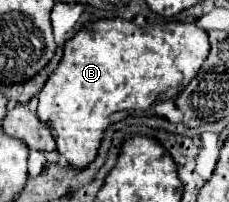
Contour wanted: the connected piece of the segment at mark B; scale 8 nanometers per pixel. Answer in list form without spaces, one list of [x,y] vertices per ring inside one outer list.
[[[97,19],[65,43],[63,57],[47,77],[37,115],[55,131],[57,151],[73,165],[89,165],[99,149],[103,131],[119,119],[107,119],[115,111],[149,115],[155,103],[175,99],[197,75],[209,55],[209,35],[195,23],[171,21],[145,29],[125,19]]]

